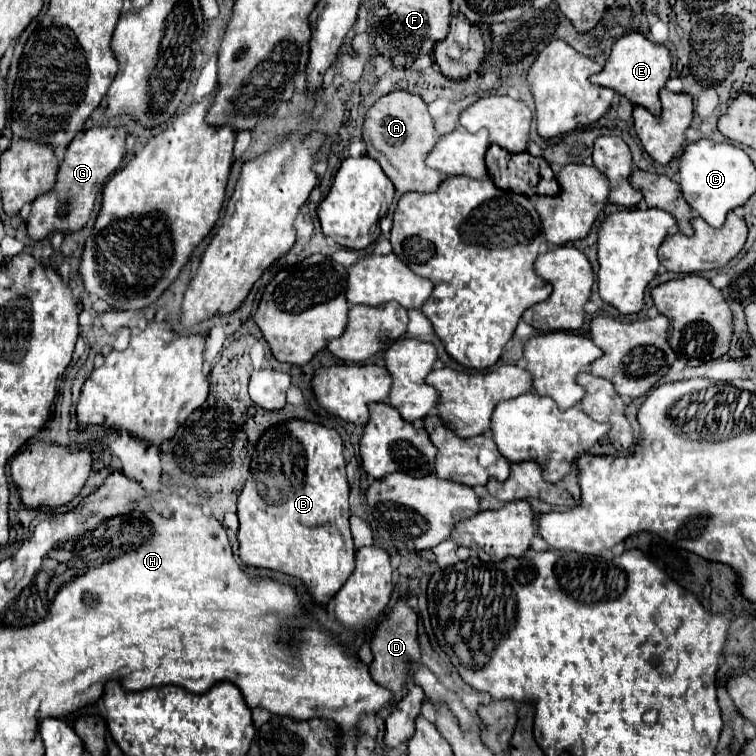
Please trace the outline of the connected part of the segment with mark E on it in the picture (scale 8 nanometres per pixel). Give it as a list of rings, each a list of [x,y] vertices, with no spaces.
[[[633,31],[633,33],[627,33],[627,35],[619,37],[613,43],[611,55],[607,57],[607,63],[605,63],[603,71],[597,73],[597,75],[591,75],[589,81],[621,93],[633,105],[643,105],[651,113],[659,113],[661,111],[659,91],[665,87],[665,81],[669,79],[669,73],[671,73],[669,49],[665,45],[655,45],[645,35]]]

